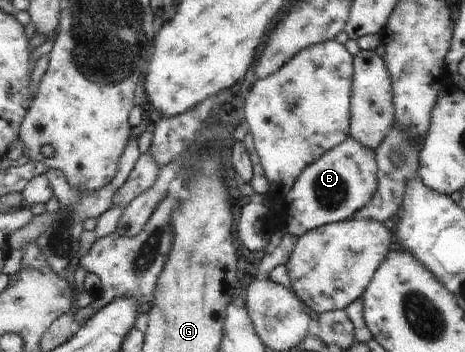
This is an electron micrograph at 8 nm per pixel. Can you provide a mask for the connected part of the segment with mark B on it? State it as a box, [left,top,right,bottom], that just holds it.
[281,136,377,237]

